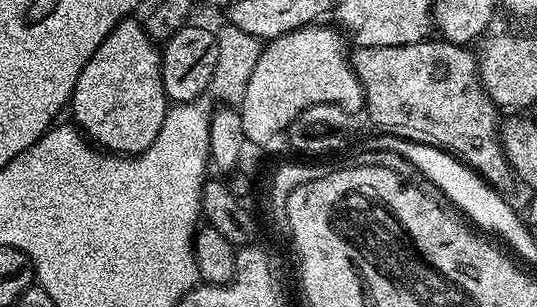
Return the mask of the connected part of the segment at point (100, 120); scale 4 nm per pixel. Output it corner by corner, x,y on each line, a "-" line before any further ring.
124,19
109,31
97,51
85,63
69,102
74,124
88,142
98,148
120,155
143,153
157,139
169,102
163,86
161,49
151,40
142,24

